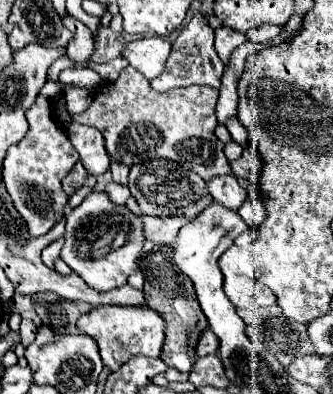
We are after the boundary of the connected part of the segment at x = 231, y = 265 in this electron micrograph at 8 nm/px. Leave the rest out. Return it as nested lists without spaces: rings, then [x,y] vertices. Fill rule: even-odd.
[[[257,227],[248,228],[229,251],[221,257],[219,267],[223,273],[223,289],[235,309],[261,313],[271,305],[277,305],[275,293],[257,281],[251,273],[253,243],[257,239]]]

